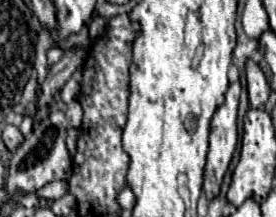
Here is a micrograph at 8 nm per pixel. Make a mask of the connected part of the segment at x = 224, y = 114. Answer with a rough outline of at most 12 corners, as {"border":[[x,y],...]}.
{"border":[[231,82],[211,120],[203,184],[219,194],[237,146],[239,82]]}

